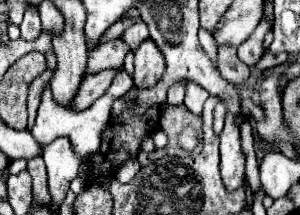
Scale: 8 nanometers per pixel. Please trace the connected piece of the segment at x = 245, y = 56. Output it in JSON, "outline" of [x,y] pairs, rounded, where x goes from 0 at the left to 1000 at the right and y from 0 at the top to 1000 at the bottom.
{"outline":[[[873,84],[873,102],[860,112],[860,130],[840,149],[840,167],[827,186],[813,186],[793,214],[793,260],[813,298],[827,298],[833,316],[853,307],[853,288],[867,279],[867,260],[880,251],[880,167],[900,130],[900,102],[887,84]]]}

